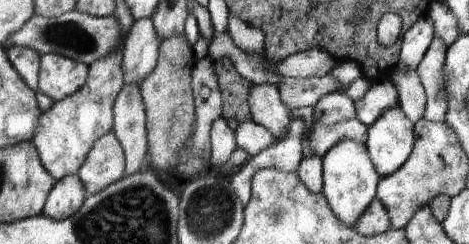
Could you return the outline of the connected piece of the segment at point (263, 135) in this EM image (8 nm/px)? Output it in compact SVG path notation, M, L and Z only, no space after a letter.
M243 121L236 129L236 147L243 149L249 157L255 157L264 149L281 143L287 137L289 129L279 137L273 137L271 131L255 121Z

